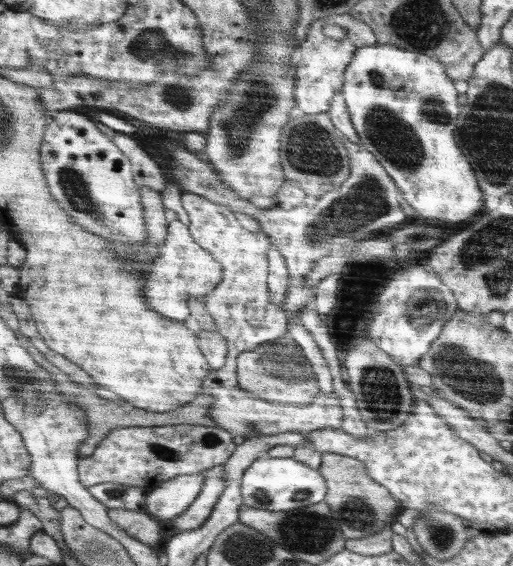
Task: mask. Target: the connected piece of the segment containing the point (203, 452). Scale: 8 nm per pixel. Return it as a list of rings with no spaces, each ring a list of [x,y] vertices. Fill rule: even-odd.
[[[166,425],[118,427],[87,457],[78,459],[78,472],[85,487],[98,483],[141,486],[146,495],[168,479],[202,473],[222,466],[237,449],[234,435],[215,425]]]

